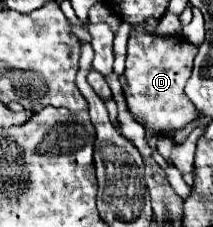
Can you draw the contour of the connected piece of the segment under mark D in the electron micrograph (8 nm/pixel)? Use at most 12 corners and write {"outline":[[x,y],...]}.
{"outline":[[130,33],[124,97],[164,135],[196,119],[196,47]]}

